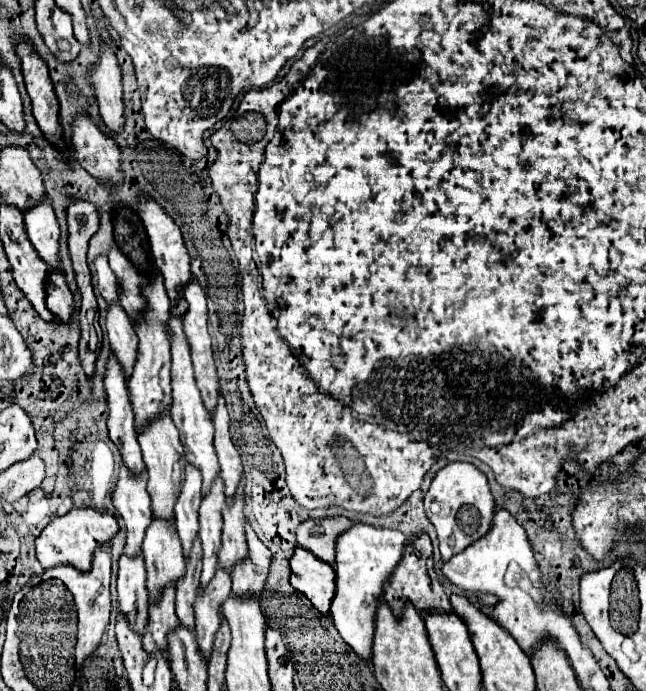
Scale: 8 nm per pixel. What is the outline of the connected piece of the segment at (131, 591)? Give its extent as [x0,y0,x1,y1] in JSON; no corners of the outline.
[118,550,148,634]

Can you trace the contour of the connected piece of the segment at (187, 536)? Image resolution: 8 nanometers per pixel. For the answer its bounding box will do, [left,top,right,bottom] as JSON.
[174,462,202,556]

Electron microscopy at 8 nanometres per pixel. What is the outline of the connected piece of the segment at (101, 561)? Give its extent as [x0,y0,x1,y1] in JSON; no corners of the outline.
[60,546,110,666]

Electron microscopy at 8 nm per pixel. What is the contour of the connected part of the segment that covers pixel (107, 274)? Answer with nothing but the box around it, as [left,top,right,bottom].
[94,256,118,302]

